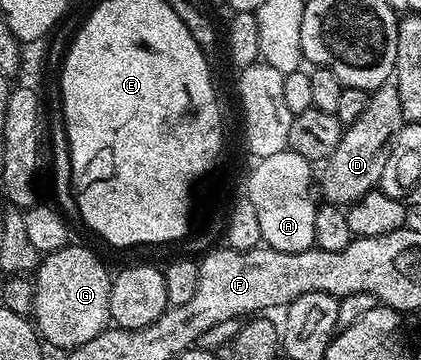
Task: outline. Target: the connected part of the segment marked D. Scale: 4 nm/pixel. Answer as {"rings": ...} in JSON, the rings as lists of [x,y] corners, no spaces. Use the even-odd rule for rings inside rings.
{"rings":[[[387,85],[371,91],[368,105],[364,105],[364,113],[360,113],[360,117],[356,117],[356,121],[343,130],[340,145],[336,145],[330,154],[331,169],[320,182],[321,198],[327,203],[335,203],[337,207],[349,208],[351,203],[375,190],[380,181],[380,169],[384,169],[386,149],[403,122],[400,97],[394,86]]]}

